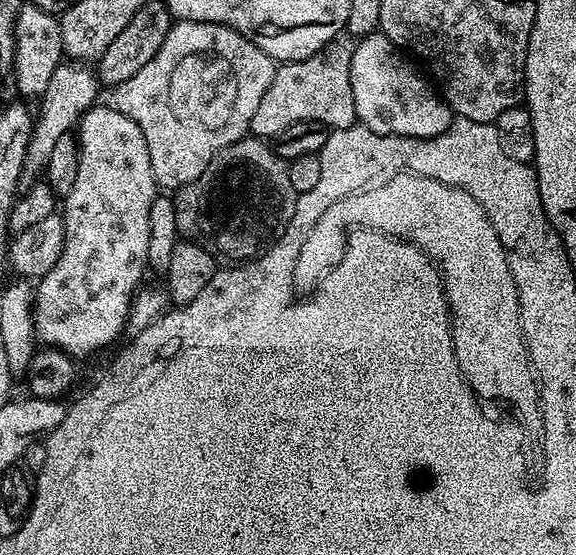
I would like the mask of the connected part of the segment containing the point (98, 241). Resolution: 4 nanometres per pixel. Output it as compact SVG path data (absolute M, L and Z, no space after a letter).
M94 106L81 117L76 129L79 174L73 189L64 197L65 241L63 254L35 288L33 330L42 345L52 346L66 356L80 358L105 348L121 331L126 331L133 298L142 287L141 275L149 260L149 215L159 189L151 170L151 154L143 130L115 106Z

